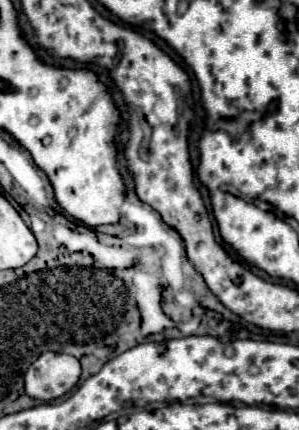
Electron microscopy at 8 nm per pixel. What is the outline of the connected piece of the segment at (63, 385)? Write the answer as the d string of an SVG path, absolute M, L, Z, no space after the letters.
M44 352L24 374L24 390L36 400L54 400L70 392L80 378L80 362L74 356Z

